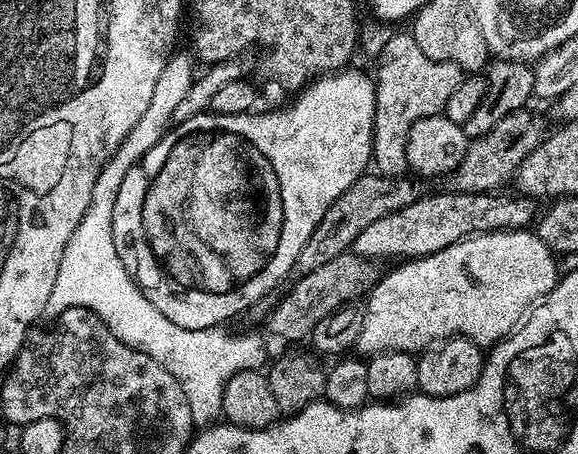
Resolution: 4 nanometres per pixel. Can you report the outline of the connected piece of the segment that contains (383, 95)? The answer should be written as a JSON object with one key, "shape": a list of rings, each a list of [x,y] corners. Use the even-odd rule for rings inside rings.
{"shape":[[[394,34],[390,37],[394,43],[389,43],[390,47],[387,47],[383,42],[380,47],[380,63],[390,63],[390,71],[377,68],[376,111],[382,114],[382,143],[390,145],[390,135],[394,135],[393,146],[402,149],[406,146],[406,142],[402,140],[402,131],[410,131],[414,123],[439,114],[438,105],[440,105],[440,113],[445,112],[448,101],[462,83],[464,72],[455,63],[436,61],[428,56],[422,59],[425,55],[424,49],[420,49],[420,45],[414,47],[416,43],[410,43],[410,38],[397,39]],[[394,51],[398,51],[398,55],[394,55]],[[436,85],[440,87],[440,93],[442,93],[438,95],[440,97],[438,101],[442,101],[438,105],[430,97]],[[418,91],[420,91],[420,97],[418,97]]]}

